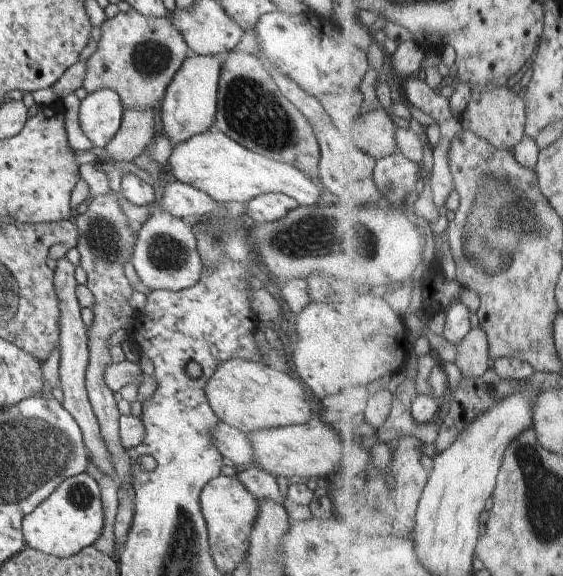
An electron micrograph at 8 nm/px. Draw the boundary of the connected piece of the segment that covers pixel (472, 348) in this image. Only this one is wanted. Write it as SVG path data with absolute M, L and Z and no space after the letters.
M480 324L458 345L455 363L464 377L480 377L491 370L492 342L489 333Z

